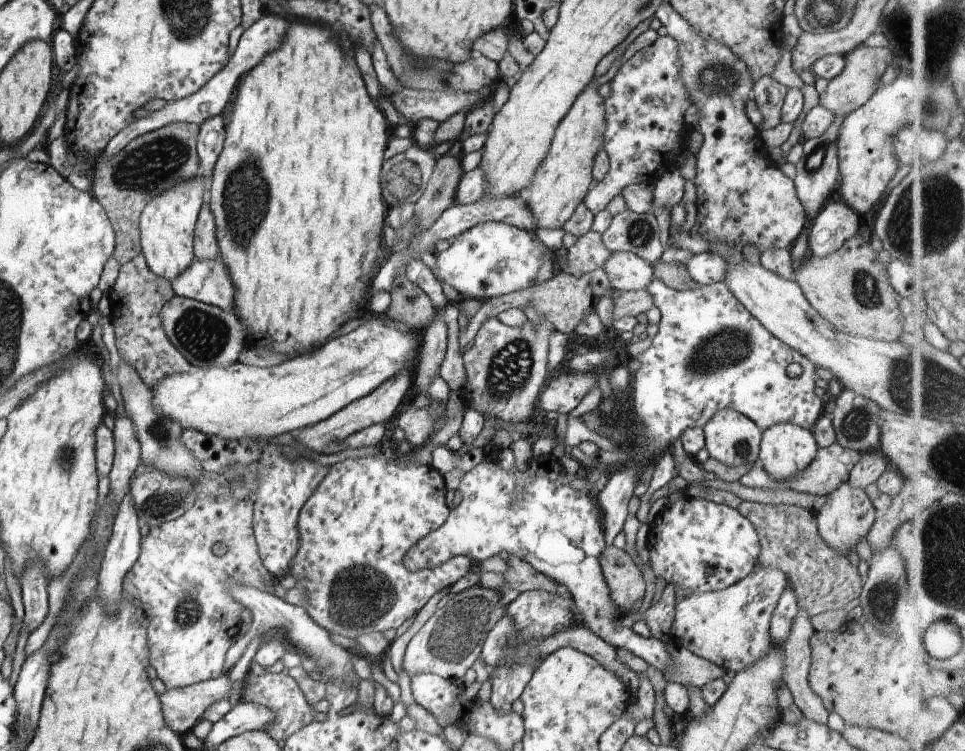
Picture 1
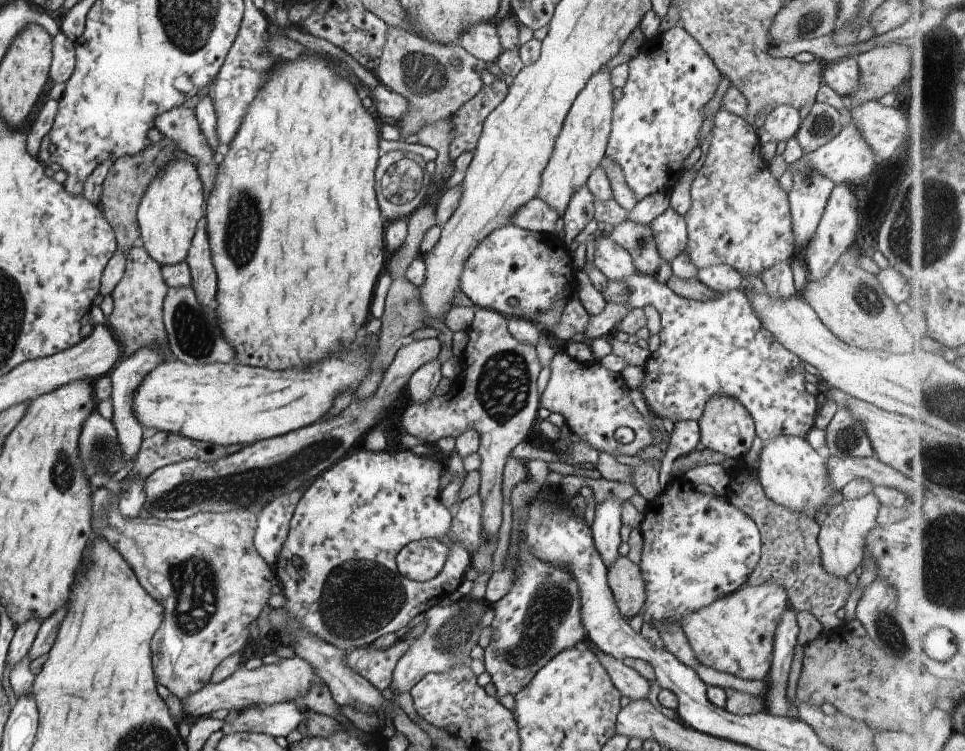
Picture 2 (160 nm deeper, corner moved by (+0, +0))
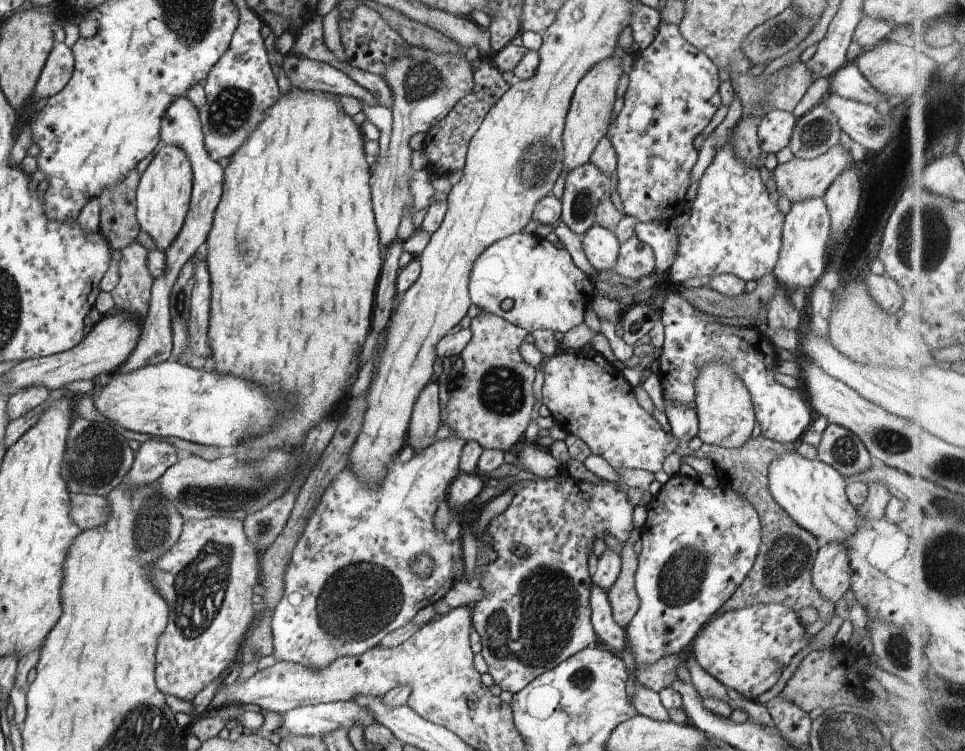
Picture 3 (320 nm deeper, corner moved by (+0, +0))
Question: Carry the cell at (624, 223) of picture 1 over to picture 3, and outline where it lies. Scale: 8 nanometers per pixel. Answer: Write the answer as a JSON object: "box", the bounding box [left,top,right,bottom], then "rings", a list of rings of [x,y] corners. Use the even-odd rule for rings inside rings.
{"box":[610,234,655,278],"rings":[[[635,234],[620,244],[617,263],[610,269],[614,275],[633,278],[652,274],[655,269],[655,254],[652,247],[642,242]]]}

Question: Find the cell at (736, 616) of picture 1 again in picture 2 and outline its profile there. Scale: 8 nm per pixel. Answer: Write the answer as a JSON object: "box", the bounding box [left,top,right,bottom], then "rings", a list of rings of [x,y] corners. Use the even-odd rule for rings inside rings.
{"box":[681,585,789,681],"rings":[[[780,585],[742,586],[706,608],[682,617],[681,627],[702,665],[747,681],[764,681],[773,663],[775,632],[788,609],[789,600]]]}

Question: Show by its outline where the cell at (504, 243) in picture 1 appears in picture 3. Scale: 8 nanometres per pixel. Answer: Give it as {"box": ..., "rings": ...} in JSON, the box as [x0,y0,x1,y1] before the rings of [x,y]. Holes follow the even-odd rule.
{"box":[469,233,597,333],"rings":[[[519,233],[511,234],[492,243],[474,261],[469,276],[469,293],[472,302],[482,308],[484,313],[501,316],[504,320],[526,329],[529,333],[538,330],[568,332],[571,328],[584,323],[584,312],[597,295],[594,279],[578,268],[565,248],[556,245],[540,235]],[[510,298],[514,305],[507,312],[502,310],[502,301]]]}

